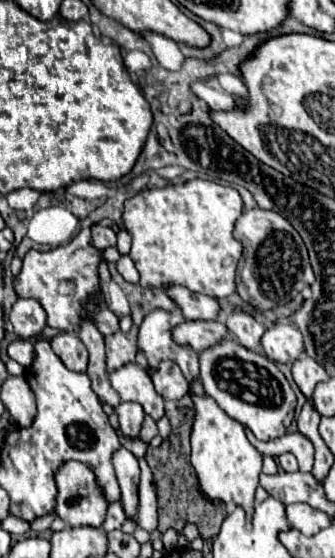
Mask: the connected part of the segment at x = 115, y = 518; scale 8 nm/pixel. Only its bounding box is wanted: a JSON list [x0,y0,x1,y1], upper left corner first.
[103,499,127,531]

